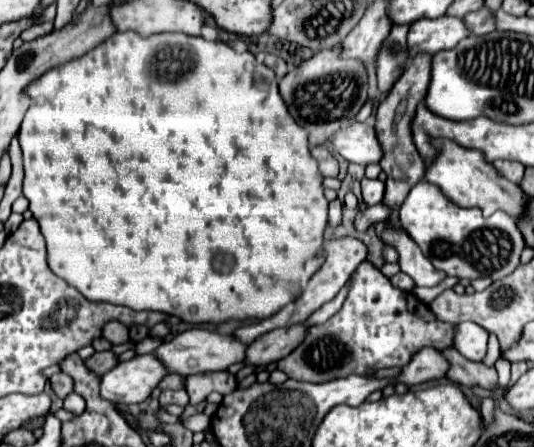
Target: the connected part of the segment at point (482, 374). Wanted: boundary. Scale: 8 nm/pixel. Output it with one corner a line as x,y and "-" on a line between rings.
446,349
446,351
442,351
442,355
446,355
446,359
450,361
450,371
448,371
450,381
456,381
458,385
466,385
466,387
478,385
488,391
494,391
500,387
494,367
468,361
456,349

